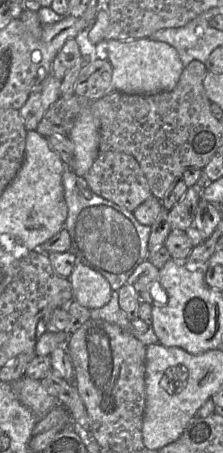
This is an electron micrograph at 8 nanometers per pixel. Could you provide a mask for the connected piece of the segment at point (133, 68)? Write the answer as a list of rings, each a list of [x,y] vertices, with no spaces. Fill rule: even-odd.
[[[142,38],[107,40],[107,60],[111,63],[114,91],[126,94],[155,94],[173,90],[184,70],[178,52],[167,43]]]

